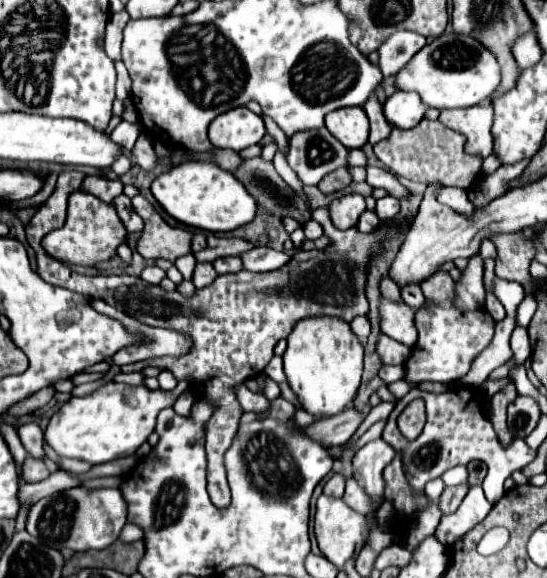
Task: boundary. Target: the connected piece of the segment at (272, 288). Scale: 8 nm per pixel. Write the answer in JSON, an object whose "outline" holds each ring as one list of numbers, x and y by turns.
{"outline":[[64,170,58,176,56,190,52,196,38,208,32,220,26,225,26,238,36,250,38,274,42,280,54,286,80,292,88,298,98,298,116,306,118,310,134,316,138,322,148,326,170,328,192,338,192,348,184,356,162,356,122,366,122,372,136,372,146,366,162,366,172,370,178,380,188,380,196,384,202,392,200,398,214,402,216,414,206,426,206,452,208,452,208,494,214,506,226,508,230,504,230,488,226,482,226,472,222,464,224,450,232,444,236,434,238,418,242,414,240,404,234,396,234,386,242,384,252,376,260,376,264,366,274,356,274,346,278,340,286,338,294,324,308,316,338,316,350,322,356,316,368,314,366,300,366,276,368,266,374,256,384,254,384,240,390,236,400,236,410,230,412,220,392,220,382,222,374,232,362,234,356,228,338,230,328,216,328,210,318,208,312,212,312,218,324,228,324,236,330,238,330,244,324,250,298,250,294,252,290,264,274,272,248,272,240,270,236,274,218,276,212,286,196,290,192,298,184,298,178,290,164,292,160,286,152,286,142,278,134,276,80,276,64,262,50,258,40,243,42,238,64,226,66,222,66,200,72,190,80,190,84,172]]}

